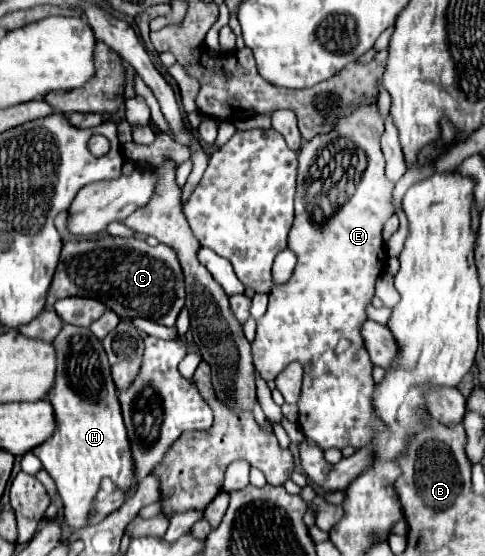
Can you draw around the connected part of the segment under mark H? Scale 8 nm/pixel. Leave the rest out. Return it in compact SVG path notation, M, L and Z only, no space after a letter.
M65 324L53 344L57 348L57 384L53 386L53 392L49 392L49 402L53 404L55 412L59 412L59 426L55 428L53 436L45 440L45 444L33 448L33 454L43 462L43 468L55 480L57 492L63 500L65 524L71 530L81 530L89 526L89 516L93 512L93 502L101 480L111 478L125 494L133 494L137 490L137 472L103 344L93 336L93 332L89 332L89 328L77 328L73 324Z

